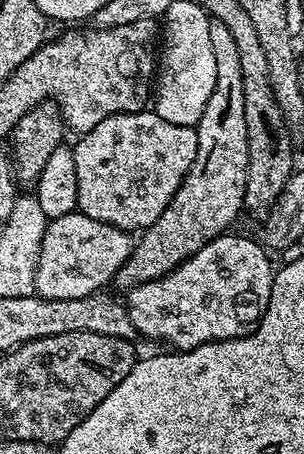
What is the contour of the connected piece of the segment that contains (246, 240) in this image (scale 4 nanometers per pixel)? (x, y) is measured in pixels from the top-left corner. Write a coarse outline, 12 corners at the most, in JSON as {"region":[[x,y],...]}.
{"region":[[217,236],[132,289],[138,337],[186,352],[250,336],[275,264]]}

